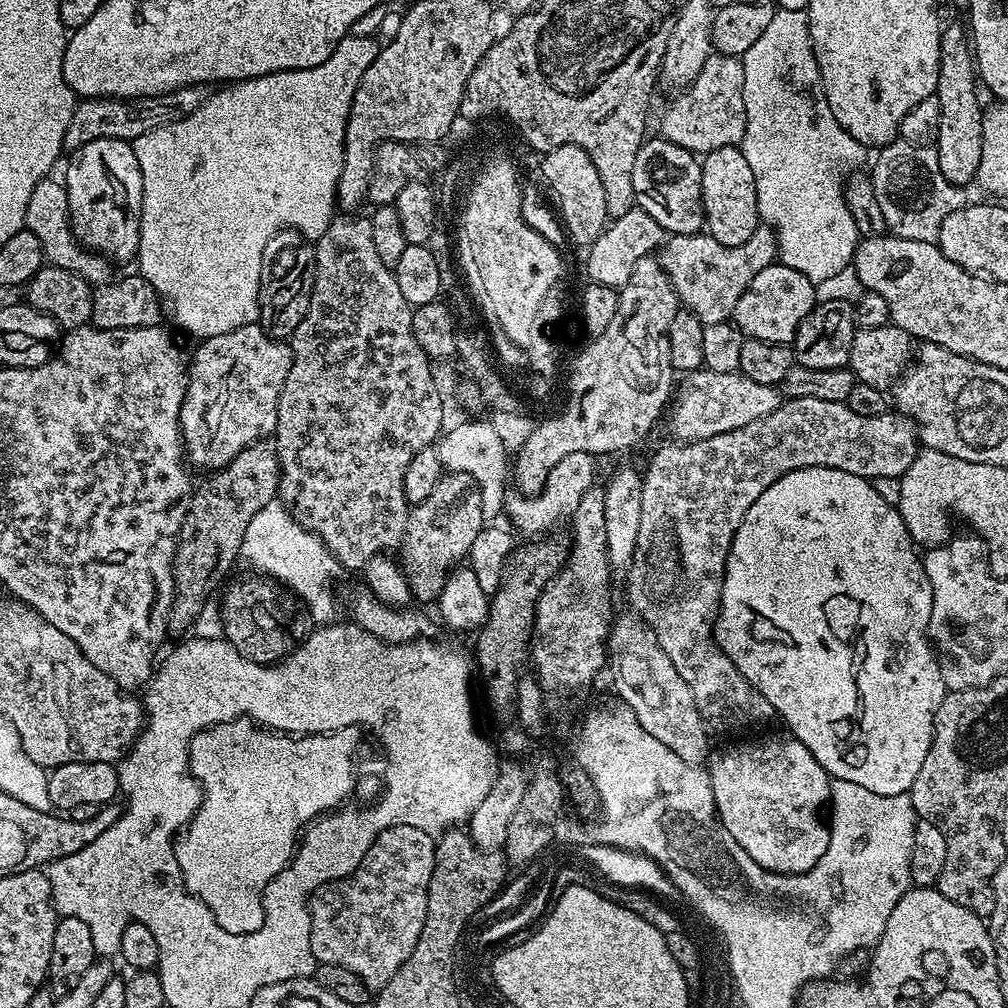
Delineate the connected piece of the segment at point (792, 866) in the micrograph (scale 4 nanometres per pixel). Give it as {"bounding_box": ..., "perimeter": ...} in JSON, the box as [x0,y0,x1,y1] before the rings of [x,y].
{"bounding_box":[706,740,830,874],"perimeter":[[[756,740],[753,744],[736,744],[729,752],[713,751],[706,761],[706,771],[716,803],[716,815],[730,830],[734,842],[771,872],[798,874],[810,870],[828,849],[829,829],[820,821],[820,807],[830,800],[830,777],[818,758],[810,754],[801,740]]]}

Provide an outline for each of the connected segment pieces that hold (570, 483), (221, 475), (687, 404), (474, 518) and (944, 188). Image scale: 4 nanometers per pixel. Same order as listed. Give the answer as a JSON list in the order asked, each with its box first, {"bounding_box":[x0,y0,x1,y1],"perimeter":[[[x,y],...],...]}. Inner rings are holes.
[{"bounding_box":[506,452,597,538],"perimeter":[[[579,452],[578,454],[566,454],[550,474],[541,492],[535,494],[515,494],[509,495],[506,500],[508,516],[512,519],[511,527],[517,533],[525,532],[526,537],[536,538],[544,532],[559,516],[567,517],[575,512],[578,502],[597,483],[596,481],[597,461],[589,452]],[[542,532],[542,533],[539,533]]]},{"bounding_box":[168,438,280,632],"perimeter":[[[265,438],[246,446],[226,467],[213,471],[204,485],[197,487],[192,494],[186,518],[180,527],[180,539],[176,542],[176,561],[172,563],[174,586],[176,592],[172,596],[172,611],[168,614],[168,632],[184,632],[193,627],[200,611],[209,603],[208,591],[227,574],[232,563],[240,556],[240,547],[246,534],[246,526],[250,526],[250,518],[262,510],[262,506],[277,499],[280,491],[280,458],[276,453],[276,445]]]},{"bounding_box":[668,370,782,442],"perimeter":[[[697,370],[685,380],[688,381],[681,388],[679,385],[678,393],[671,405],[672,421],[668,424],[669,430],[676,435],[673,437],[680,442],[705,440],[706,438],[714,438],[714,434],[726,434],[726,430],[738,430],[742,426],[770,414],[782,402],[781,393],[773,385],[754,382],[754,378],[746,378],[739,370],[734,372]]]},{"bounding_box":[402,472,486,601],"perimeter":[[[462,472],[441,476],[438,486],[434,486],[434,494],[411,509],[402,545],[402,571],[413,597],[435,601],[444,593],[445,583],[457,563],[455,560],[469,555],[471,544],[486,527],[484,511],[483,490],[470,474]]]},{"bounding_box":[870,140,966,243],"perimeter":[[[895,140],[883,145],[879,152],[870,175],[885,227],[893,235],[910,241],[937,243],[942,222],[966,202],[963,189],[942,174],[935,147],[914,148],[902,140]]]}]

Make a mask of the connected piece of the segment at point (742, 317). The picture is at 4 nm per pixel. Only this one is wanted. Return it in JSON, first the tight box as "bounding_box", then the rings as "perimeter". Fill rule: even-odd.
{"bounding_box":[731,262,818,345],"perimeter":[[[774,262],[754,274],[750,286],[742,298],[738,298],[738,306],[734,306],[731,323],[747,339],[791,345],[798,326],[802,326],[802,318],[806,318],[806,314],[810,314],[818,303],[816,288],[817,285],[806,278],[806,274],[798,274],[798,270],[790,266]]]}

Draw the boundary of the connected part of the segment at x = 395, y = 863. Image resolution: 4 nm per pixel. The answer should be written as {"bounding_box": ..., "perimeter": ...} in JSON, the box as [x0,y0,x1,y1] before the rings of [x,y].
{"bounding_box":[310,826,436,990],"perimeter":[[[394,826],[376,836],[366,858],[348,876],[325,884],[310,901],[312,929],[310,946],[320,964],[346,966],[364,981],[369,990],[379,990],[410,958],[428,917],[430,878],[436,865],[436,840],[433,833],[418,826]]]}

